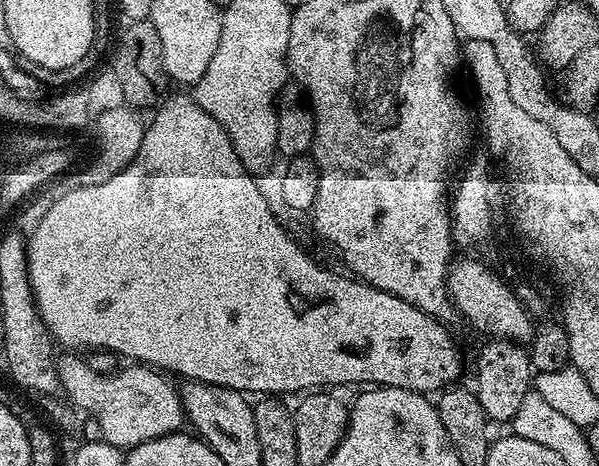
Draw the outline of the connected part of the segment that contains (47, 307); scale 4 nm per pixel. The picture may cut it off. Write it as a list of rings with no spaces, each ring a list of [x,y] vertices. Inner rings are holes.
[[[189,95],[184,101],[171,101],[171,105],[167,105],[167,109],[159,113],[159,121],[151,125],[151,130],[144,132],[140,150],[131,163],[105,183],[98,183],[96,186],[76,184],[68,193],[61,194],[48,207],[47,214],[36,223],[35,230],[29,236],[27,266],[31,289],[35,293],[41,319],[47,325],[52,338],[67,351],[108,349],[111,353],[131,357],[127,359],[132,362],[142,363],[168,374],[180,373],[180,378],[189,381],[235,389],[244,395],[302,394],[312,387],[331,387],[327,385],[397,387],[414,393],[435,395],[444,387],[454,386],[463,369],[463,361],[459,358],[459,345],[455,342],[454,335],[447,330],[448,326],[438,317],[431,317],[425,311],[405,303],[405,299],[397,299],[372,285],[364,285],[354,276],[342,277],[341,274],[326,269],[321,262],[314,261],[275,218],[266,195],[259,190],[255,181],[258,180],[248,173],[241,159],[237,159],[237,151],[233,151],[229,135],[223,130],[221,123],[217,123],[213,115],[196,105],[194,96]]]

